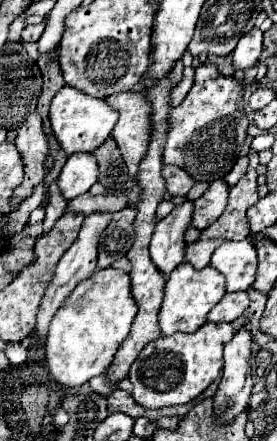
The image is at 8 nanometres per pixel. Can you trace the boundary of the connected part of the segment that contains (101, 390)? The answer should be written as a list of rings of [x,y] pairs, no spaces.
[[[105,374],[91,378],[91,380],[89,380],[89,386],[91,386],[91,390],[93,390],[95,394],[101,394],[101,396],[109,396],[109,394],[115,390],[115,388],[111,388],[111,384],[107,384]]]

